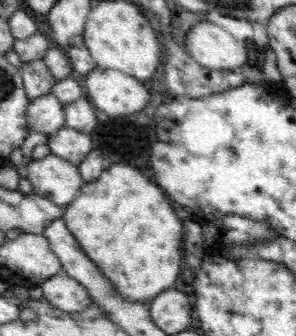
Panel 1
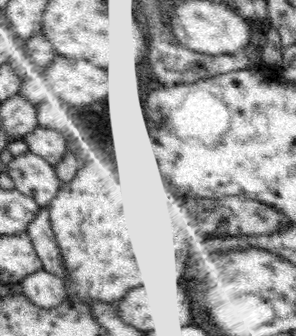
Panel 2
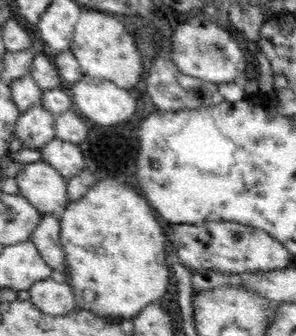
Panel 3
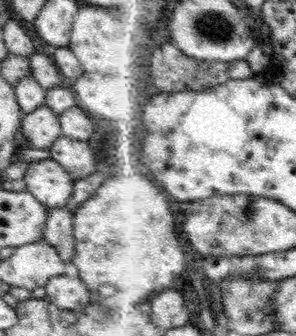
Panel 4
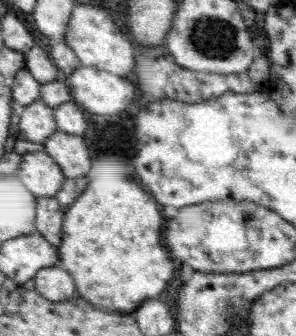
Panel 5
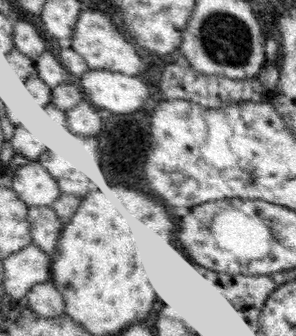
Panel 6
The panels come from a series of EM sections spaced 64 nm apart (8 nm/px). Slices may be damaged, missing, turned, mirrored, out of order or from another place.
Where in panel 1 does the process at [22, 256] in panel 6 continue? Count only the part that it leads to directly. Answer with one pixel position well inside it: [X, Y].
[29, 257]

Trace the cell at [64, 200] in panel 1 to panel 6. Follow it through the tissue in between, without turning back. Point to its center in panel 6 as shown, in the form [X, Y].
[32, 183]

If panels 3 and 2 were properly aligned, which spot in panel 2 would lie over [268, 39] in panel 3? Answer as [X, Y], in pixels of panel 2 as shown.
[275, 7]

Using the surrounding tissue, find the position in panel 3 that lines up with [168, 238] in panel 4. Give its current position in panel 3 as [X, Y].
[152, 257]

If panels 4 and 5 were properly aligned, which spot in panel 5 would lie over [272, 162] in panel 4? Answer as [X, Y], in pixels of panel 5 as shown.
[267, 174]

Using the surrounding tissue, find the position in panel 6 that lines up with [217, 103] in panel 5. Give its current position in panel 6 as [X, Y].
[226, 107]

